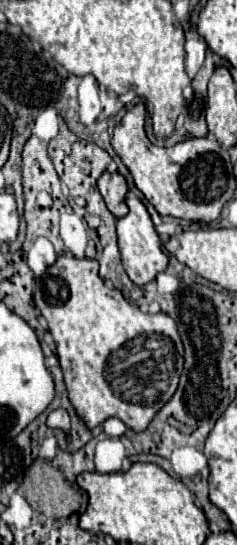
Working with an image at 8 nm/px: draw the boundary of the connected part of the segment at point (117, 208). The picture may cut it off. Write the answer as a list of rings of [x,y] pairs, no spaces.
[[[102,173],[102,177],[98,179],[98,189],[106,201],[106,207],[110,209],[110,213],[114,217],[124,217],[128,213],[128,207],[124,203],[126,193],[128,193],[128,185],[126,179],[120,173]]]

